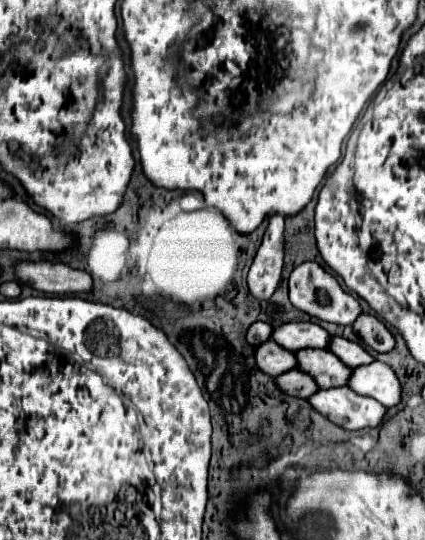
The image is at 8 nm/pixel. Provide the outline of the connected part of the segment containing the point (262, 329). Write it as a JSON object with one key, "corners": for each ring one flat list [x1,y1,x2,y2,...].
{"corners":[[258,321,258,323,254,323,254,327,250,327,246,339,250,339,250,343,254,343,258,347,260,343,266,343,272,337,272,331,274,331,272,325]]}

